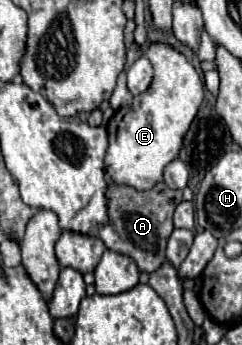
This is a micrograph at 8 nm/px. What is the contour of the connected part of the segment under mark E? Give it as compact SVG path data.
M150 45L146 57L154 67L152 85L130 105L120 107L106 127L110 137L106 173L114 185L128 185L136 191L148 191L164 181L164 167L178 157L184 135L204 101L204 83L182 53L170 45Z

